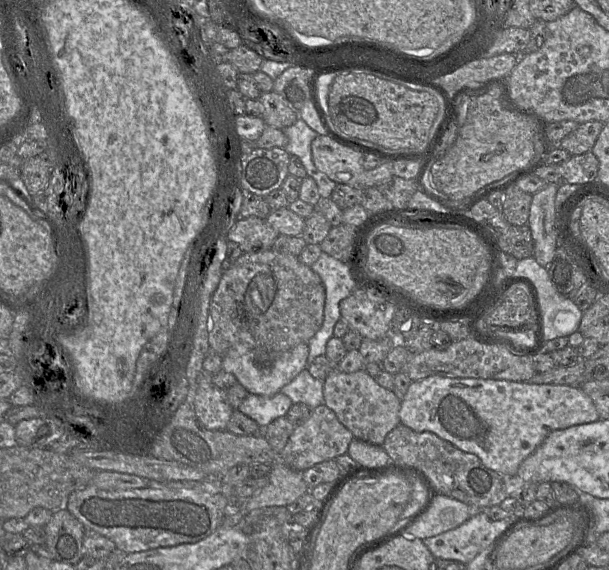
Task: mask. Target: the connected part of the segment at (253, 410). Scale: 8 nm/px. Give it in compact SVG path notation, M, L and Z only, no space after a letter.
M280 392L273 396L249 393L237 410L253 419L260 427L266 427L276 418L285 416L292 404L291 399Z

